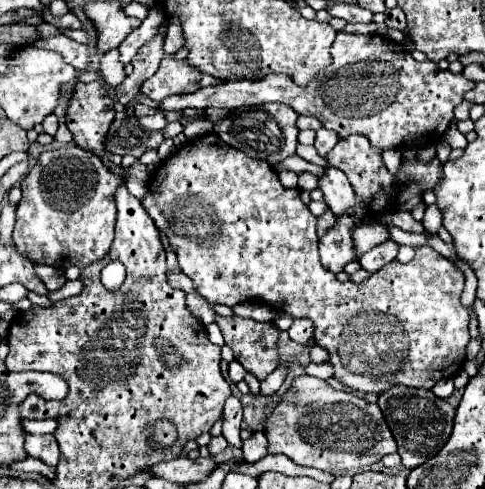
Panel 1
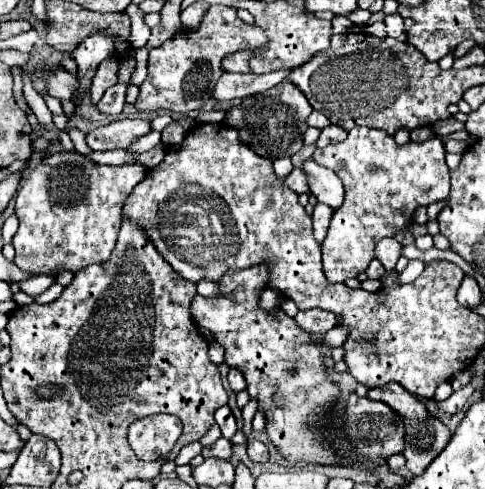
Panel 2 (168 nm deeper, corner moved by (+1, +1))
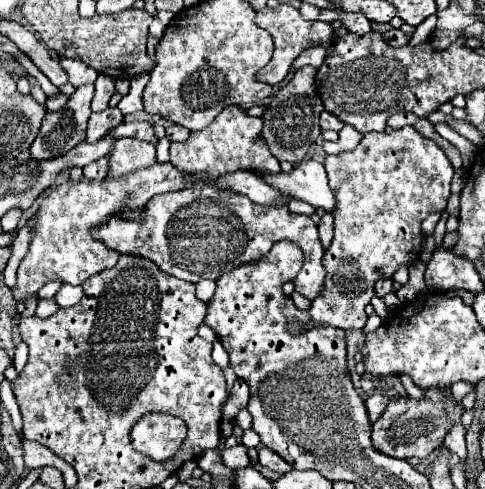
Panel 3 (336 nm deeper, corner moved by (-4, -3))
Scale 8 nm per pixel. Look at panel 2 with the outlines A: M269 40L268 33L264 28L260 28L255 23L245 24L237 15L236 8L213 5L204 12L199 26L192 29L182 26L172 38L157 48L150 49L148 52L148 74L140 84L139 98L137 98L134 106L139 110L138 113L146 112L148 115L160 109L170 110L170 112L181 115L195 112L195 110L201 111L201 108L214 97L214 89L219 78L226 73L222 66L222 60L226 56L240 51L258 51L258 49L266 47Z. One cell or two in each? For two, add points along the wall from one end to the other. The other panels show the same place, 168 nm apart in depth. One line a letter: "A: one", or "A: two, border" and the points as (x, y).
A: one

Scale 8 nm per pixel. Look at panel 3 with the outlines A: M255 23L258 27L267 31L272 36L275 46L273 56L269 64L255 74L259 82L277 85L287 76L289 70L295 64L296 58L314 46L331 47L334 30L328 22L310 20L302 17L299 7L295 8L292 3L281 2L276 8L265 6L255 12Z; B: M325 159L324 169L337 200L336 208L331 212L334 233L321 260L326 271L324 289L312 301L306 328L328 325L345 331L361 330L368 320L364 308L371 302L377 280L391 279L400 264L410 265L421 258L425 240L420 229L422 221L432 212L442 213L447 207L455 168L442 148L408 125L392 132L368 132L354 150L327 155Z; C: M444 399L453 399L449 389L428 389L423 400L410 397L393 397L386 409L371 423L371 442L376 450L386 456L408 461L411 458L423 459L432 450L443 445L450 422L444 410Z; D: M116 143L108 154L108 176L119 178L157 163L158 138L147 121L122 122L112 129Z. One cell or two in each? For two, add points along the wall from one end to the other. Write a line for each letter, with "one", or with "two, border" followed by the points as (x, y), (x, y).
A: one
B: one
C: one
D: two, border (117, 139), (128, 135), (137, 139), (144, 139), (156, 145)

